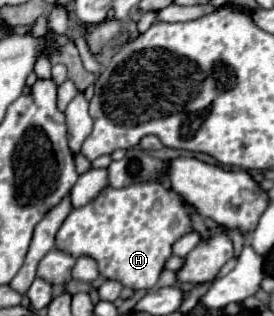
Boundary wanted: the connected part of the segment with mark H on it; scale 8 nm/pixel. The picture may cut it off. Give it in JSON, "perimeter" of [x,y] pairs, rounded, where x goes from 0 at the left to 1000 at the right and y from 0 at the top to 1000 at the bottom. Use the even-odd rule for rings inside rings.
{"perimeter":[[[555,576],[555,582],[482,582],[460,595],[387,595],[350,633],[336,633],[328,646],[299,652],[299,658],[270,658],[248,690],[234,696],[234,709],[219,715],[212,741],[204,741],[204,785],[285,810],[328,810],[358,829],[358,854],[372,873],[423,886],[482,918],[547,918],[591,848],[599,829],[613,823],[613,810],[628,804],[628,766],[642,753],[657,753],[664,741],[693,734],[693,696],[686,696],[686,665],[679,665],[679,639],[628,601],[613,601],[599,582]]]}

